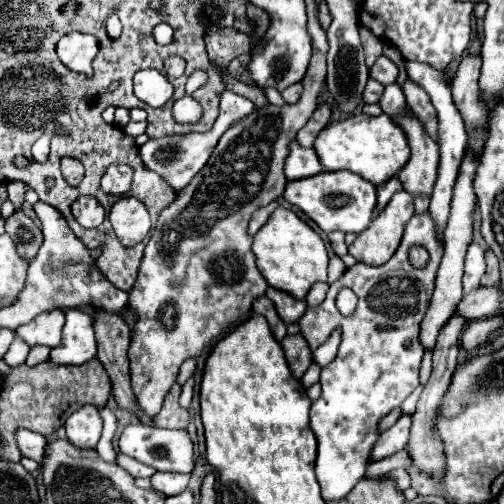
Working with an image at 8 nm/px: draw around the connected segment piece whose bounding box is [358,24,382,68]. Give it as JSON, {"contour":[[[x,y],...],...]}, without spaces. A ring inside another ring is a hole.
{"contour":[[[360,24],[360,40],[362,40],[362,48],[364,48],[364,54],[366,54],[366,66],[370,68],[374,62],[376,62],[376,58],[382,54],[382,40],[378,40],[372,32],[370,32],[370,28],[366,28],[366,26],[362,26]]]}

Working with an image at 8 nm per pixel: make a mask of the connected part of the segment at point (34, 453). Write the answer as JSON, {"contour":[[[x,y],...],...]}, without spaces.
{"contour":[[[20,430],[20,432],[16,432],[16,442],[18,442],[18,450],[22,452],[22,456],[42,462],[44,448],[46,448],[46,438],[42,434],[34,434],[30,430]]]}

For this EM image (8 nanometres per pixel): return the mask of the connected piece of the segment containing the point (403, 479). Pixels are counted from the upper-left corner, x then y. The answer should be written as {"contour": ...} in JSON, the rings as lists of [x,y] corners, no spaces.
{"contour":[[[392,470],[390,474],[386,474],[386,478],[394,480],[398,490],[406,490],[410,486],[410,478],[408,478],[408,474],[404,470]]]}

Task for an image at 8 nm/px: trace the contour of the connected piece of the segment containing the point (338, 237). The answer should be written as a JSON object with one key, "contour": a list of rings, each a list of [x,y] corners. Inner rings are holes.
{"contour":[[[330,232],[330,234],[328,234],[328,240],[330,240],[332,250],[334,250],[338,256],[348,254],[348,246],[346,246],[346,242],[344,242],[344,232]]]}

